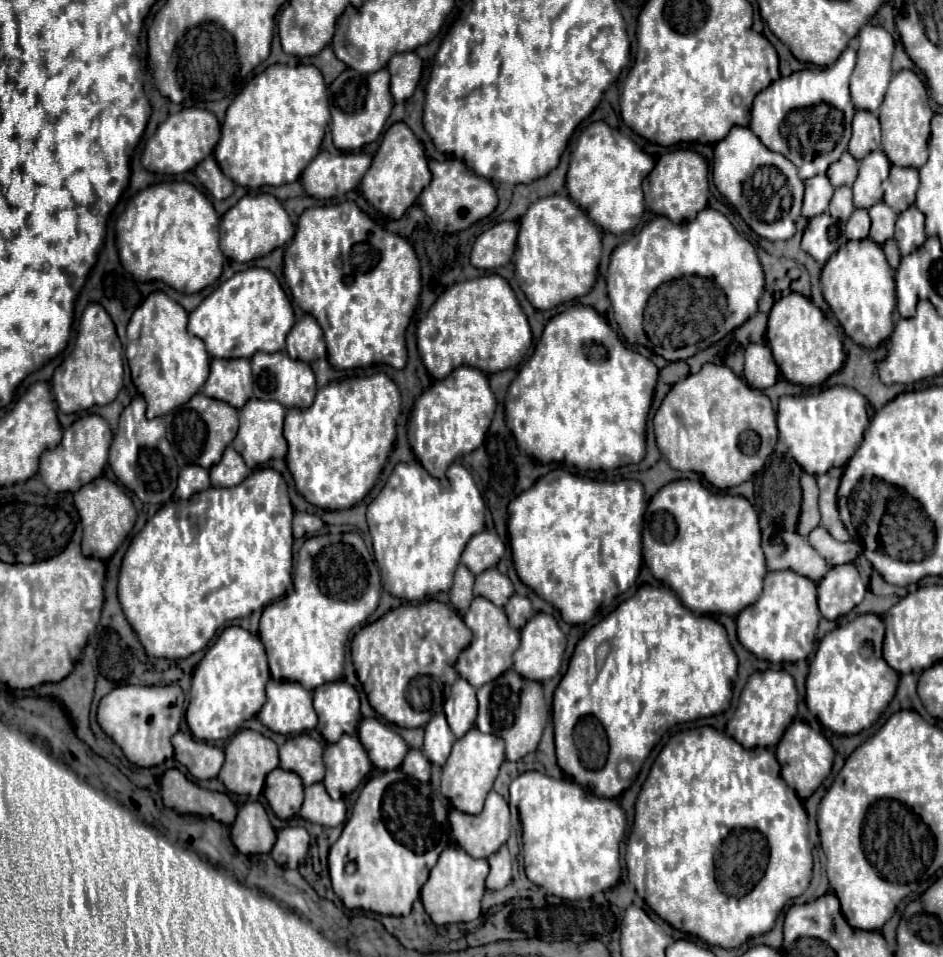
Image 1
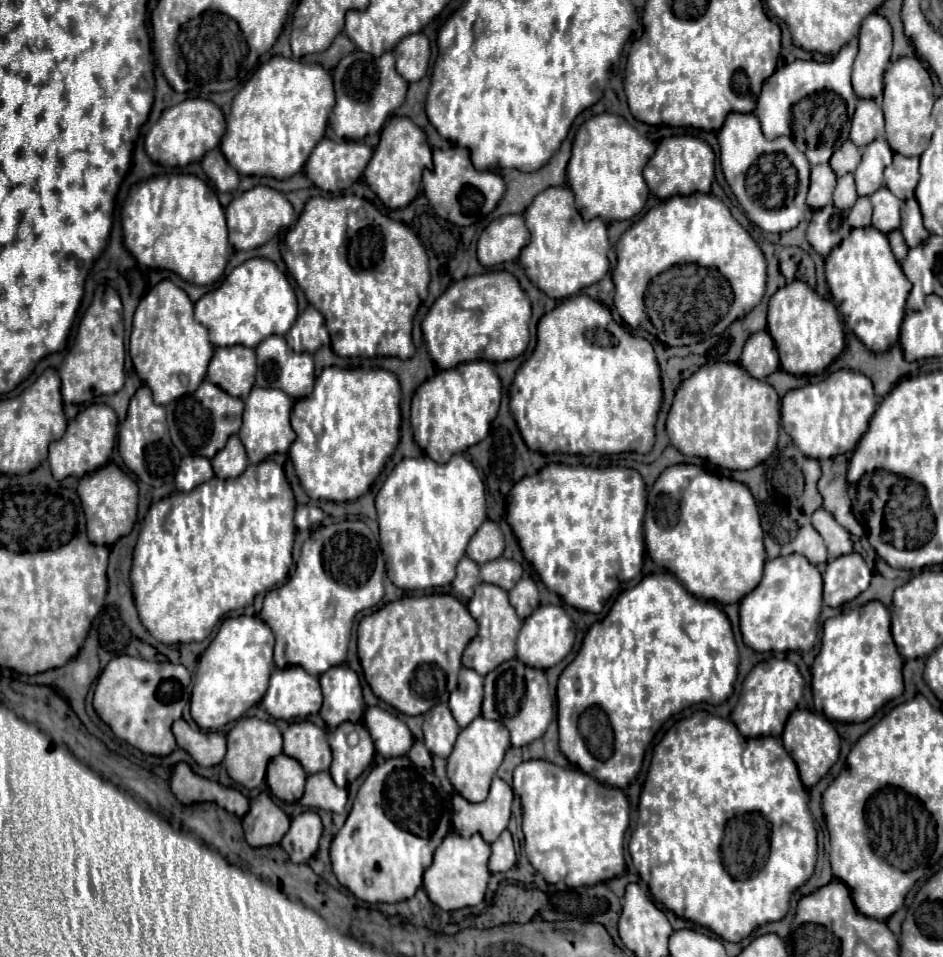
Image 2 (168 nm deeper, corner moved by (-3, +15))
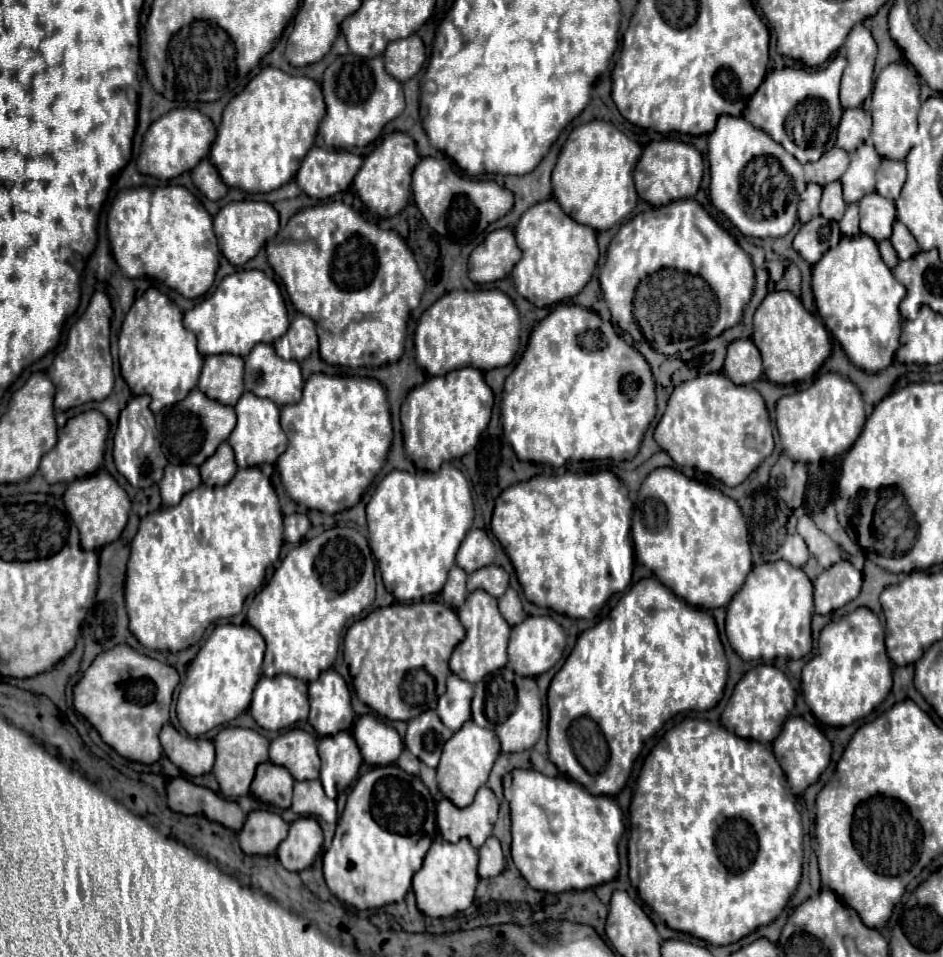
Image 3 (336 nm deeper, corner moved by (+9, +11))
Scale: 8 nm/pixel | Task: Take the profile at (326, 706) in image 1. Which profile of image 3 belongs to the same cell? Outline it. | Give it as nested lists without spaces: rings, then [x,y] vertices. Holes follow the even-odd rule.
[[[326,669],[324,673],[320,673],[320,677],[316,681],[310,683],[310,725],[316,729],[318,735],[336,735],[340,731],[348,731],[354,723],[354,711],[350,705],[350,691],[346,681],[342,679],[340,673],[336,673],[334,669]]]

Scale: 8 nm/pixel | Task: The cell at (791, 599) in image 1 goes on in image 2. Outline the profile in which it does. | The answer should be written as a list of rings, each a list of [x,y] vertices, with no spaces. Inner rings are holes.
[[[804,555],[767,559],[760,585],[740,601],[740,631],[754,651],[810,651],[818,639],[822,575]]]

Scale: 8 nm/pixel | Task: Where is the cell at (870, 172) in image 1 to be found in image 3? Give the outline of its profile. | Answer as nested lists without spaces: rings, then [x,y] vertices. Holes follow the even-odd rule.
[[[866,141],[856,153],[852,153],[850,165],[844,177],[840,177],[846,203],[856,203],[860,197],[874,193],[874,173],[880,167],[880,161],[882,157],[876,153],[872,141]]]

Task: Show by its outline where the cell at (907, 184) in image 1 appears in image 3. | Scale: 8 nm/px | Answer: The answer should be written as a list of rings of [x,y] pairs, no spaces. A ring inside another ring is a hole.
[[[882,159],[880,173],[876,173],[876,191],[882,197],[898,199],[904,181],[906,181],[906,165],[904,165],[904,161]]]

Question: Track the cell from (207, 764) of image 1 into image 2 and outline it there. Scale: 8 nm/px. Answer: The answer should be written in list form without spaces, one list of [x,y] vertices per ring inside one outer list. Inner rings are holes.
[[[184,719],[174,721],[172,733],[178,741],[178,747],[188,751],[198,765],[212,767],[224,759],[226,737],[222,733],[192,729]]]

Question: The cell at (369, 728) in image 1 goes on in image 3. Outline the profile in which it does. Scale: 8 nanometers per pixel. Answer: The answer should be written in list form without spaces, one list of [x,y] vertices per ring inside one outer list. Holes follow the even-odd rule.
[[[360,715],[354,723],[352,735],[360,747],[360,753],[370,765],[396,763],[404,749],[404,743],[396,729],[384,725],[372,715]]]

